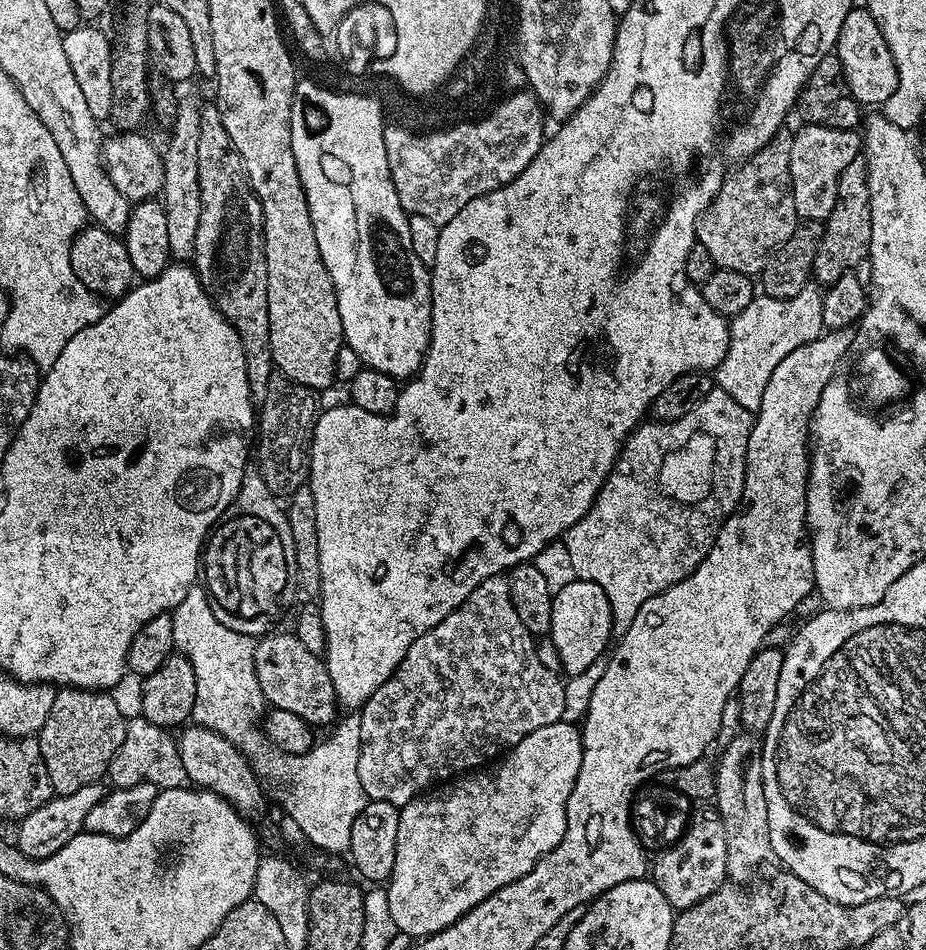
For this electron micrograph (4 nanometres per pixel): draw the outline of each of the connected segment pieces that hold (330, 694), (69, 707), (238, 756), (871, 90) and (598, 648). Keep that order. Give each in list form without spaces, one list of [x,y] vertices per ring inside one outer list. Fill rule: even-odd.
[[[280,631],[267,633],[256,643],[255,673],[265,701],[278,710],[290,710],[290,714],[298,714],[298,718],[310,725],[331,725],[337,719],[338,701],[327,664],[321,655],[307,650],[295,633]]]
[[[61,687],[46,718],[46,726],[42,726],[38,734],[53,793],[74,794],[74,790],[82,790],[82,786],[97,783],[107,773],[114,754],[118,754],[122,738],[126,738],[127,725],[119,702],[107,691]]]
[[[190,724],[181,729],[177,744],[189,783],[222,797],[243,816],[251,816],[261,810],[263,785],[245,756],[228,739],[209,728]]]
[[[854,6],[846,14],[846,22],[842,22],[842,30],[836,39],[834,55],[842,62],[847,91],[861,106],[883,106],[890,94],[894,94],[898,86],[898,70],[894,66],[890,46],[886,46],[886,38],[867,8]]]
[[[569,579],[569,584],[555,589],[552,597],[552,648],[560,664],[572,676],[580,676],[600,655],[609,651],[608,639],[614,636],[610,602],[602,590],[589,580]]]

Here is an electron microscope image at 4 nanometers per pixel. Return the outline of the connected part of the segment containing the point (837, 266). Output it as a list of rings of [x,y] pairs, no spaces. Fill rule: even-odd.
[[[857,158],[842,170],[838,182],[838,198],[834,210],[827,220],[823,221],[824,233],[821,244],[818,246],[817,254],[814,255],[812,276],[815,283],[820,286],[831,286],[837,284],[848,272],[859,269],[860,263],[865,263],[870,246],[870,186],[868,185],[868,167],[862,158]]]

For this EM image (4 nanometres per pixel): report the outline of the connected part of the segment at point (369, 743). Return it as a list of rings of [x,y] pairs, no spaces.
[[[503,575],[491,576],[482,581],[479,586],[438,626],[431,628],[422,638],[418,638],[406,650],[406,658],[394,670],[394,674],[378,690],[374,690],[363,708],[359,709],[360,718],[360,737],[362,746],[358,754],[358,779],[362,782],[362,790],[368,800],[377,800],[378,802],[390,802],[397,806],[408,804],[417,799],[421,794],[427,793],[437,782],[448,782],[461,774],[467,774],[489,762],[495,761],[497,757],[513,748],[526,734],[534,734],[534,730],[539,730],[541,726],[550,726],[554,722],[565,719],[564,713],[564,684],[551,672],[549,665],[543,665],[539,661],[541,653],[536,650],[537,641],[522,626],[518,613],[514,611],[514,602],[510,602],[508,593],[508,581]]]

